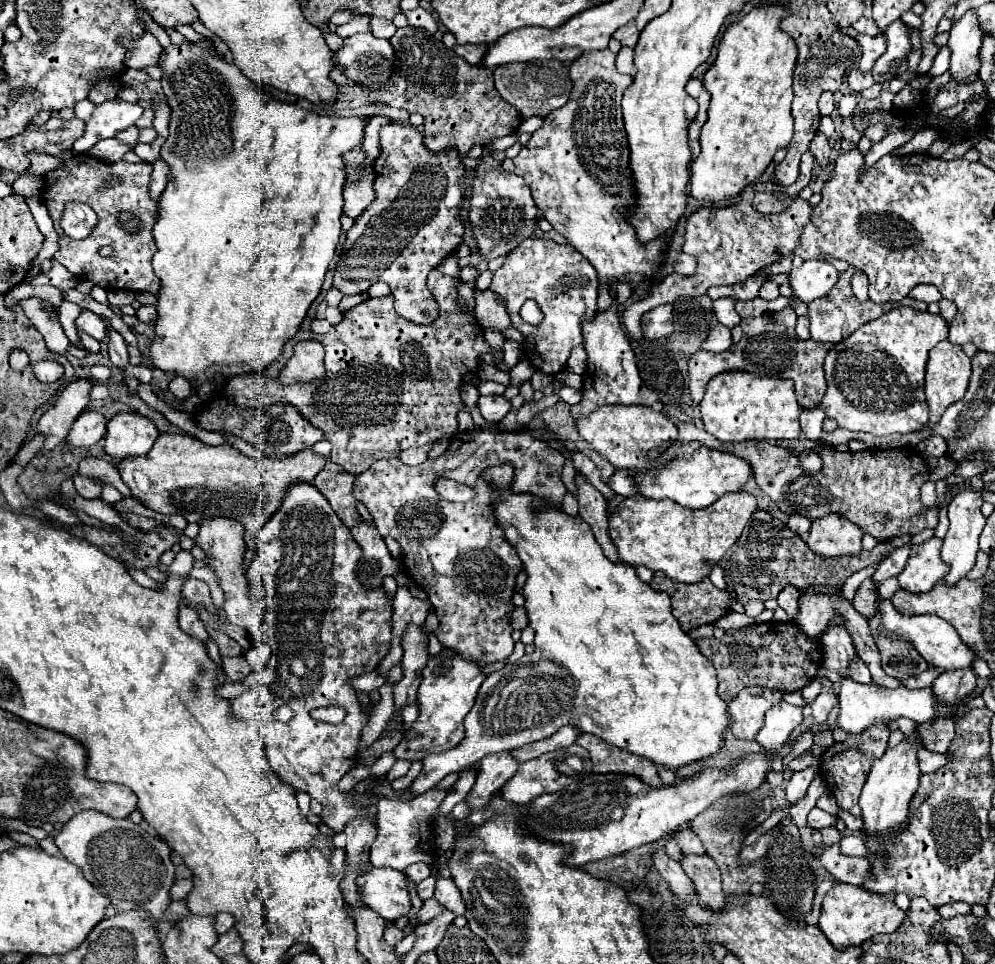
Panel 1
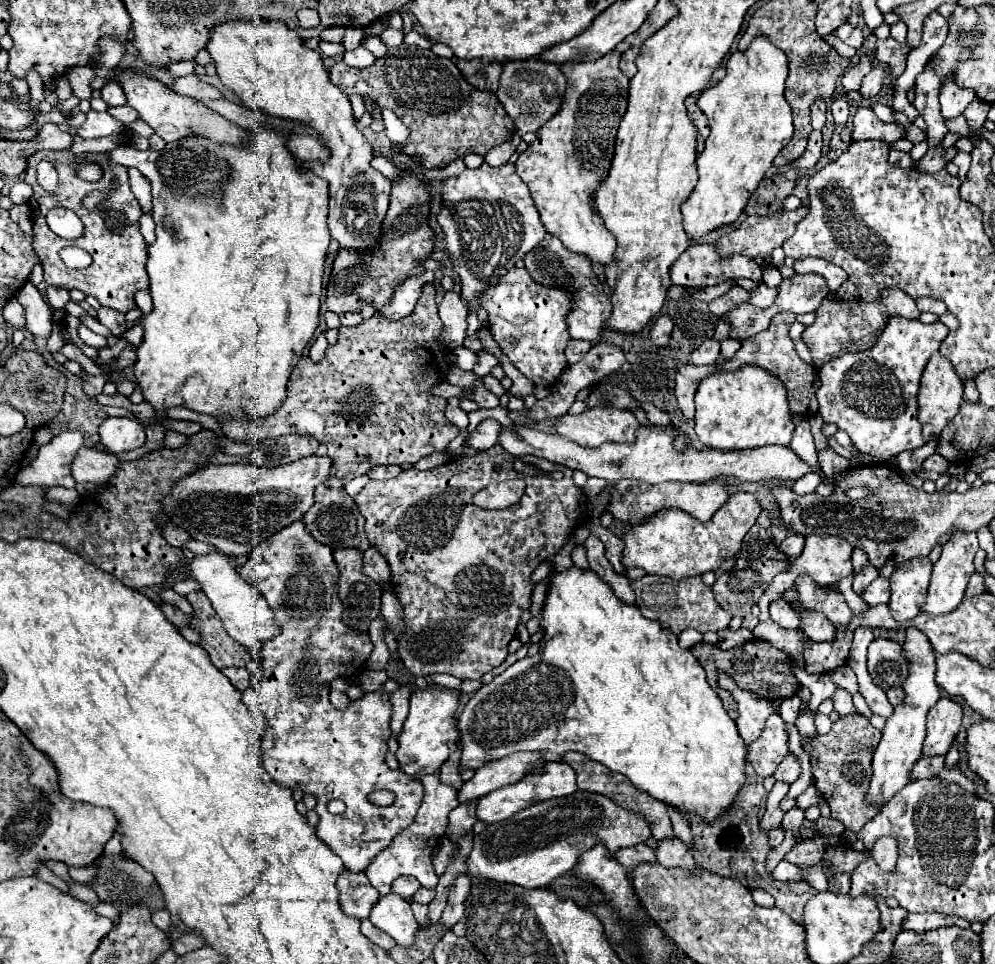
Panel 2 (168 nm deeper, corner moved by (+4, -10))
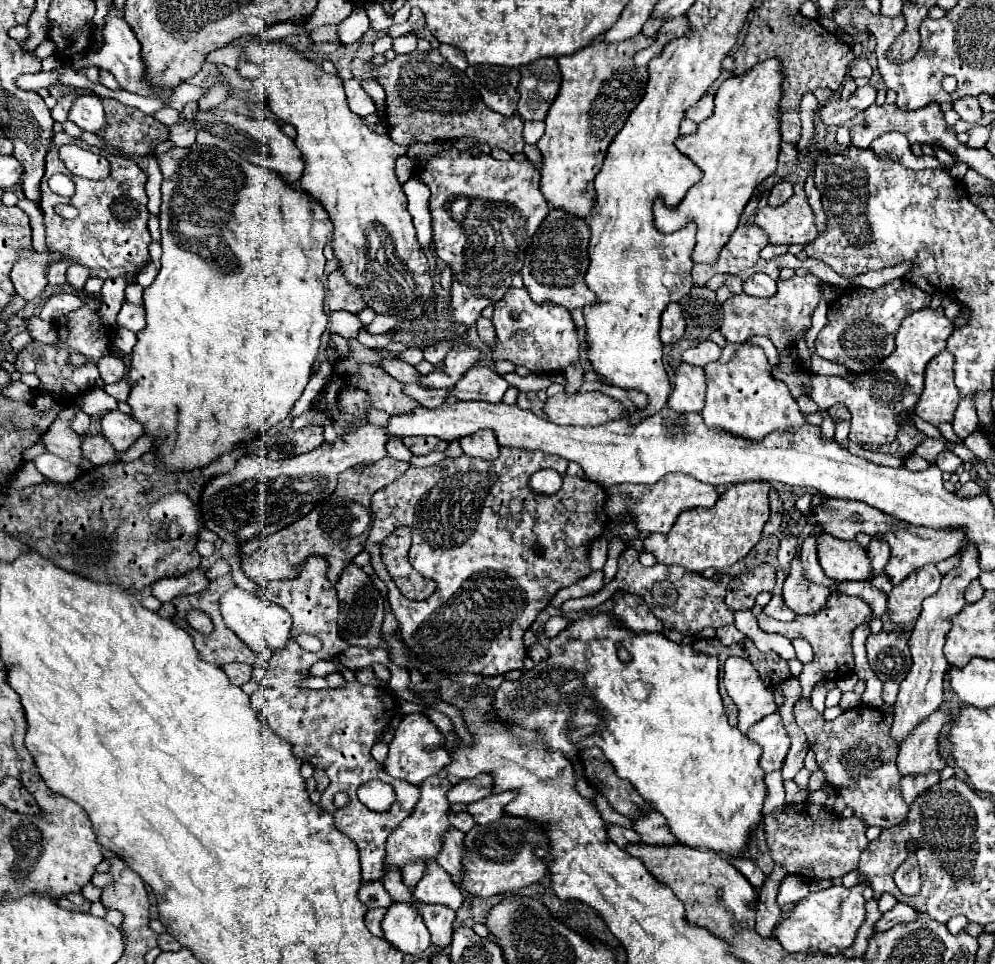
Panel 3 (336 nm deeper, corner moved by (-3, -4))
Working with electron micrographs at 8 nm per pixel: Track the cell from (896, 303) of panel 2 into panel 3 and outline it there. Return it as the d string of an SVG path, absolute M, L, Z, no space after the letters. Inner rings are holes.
M894 280L876 290L850 288L844 290L828 308L828 324L820 330L814 348L820 358L844 364L850 372L868 372L876 362L894 350L894 334L904 316L930 304L930 294L922 292L908 280Z

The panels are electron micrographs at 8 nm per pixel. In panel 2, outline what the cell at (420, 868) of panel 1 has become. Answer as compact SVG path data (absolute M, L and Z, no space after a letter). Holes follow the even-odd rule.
M403 876L403 878L397 878L395 882L393 882L393 892L397 892L399 896L403 896L403 898L411 898L417 890L419 890L419 882L415 880L415 878L411 878L411 876Z

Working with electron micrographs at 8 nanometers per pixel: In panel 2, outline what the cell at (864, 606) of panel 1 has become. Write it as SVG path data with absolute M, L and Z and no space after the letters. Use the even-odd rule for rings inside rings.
M865 564L865 566L861 568L861 572L855 574L853 590L855 590L857 594L861 594L861 592L865 590L865 586L869 586L877 576L879 576L879 570L877 570L873 564Z

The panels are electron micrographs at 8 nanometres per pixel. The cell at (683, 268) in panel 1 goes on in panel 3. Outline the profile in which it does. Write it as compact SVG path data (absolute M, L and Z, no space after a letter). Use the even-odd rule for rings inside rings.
M740 224L740 226L734 230L734 234L730 236L730 240L724 244L724 248L720 250L720 256L718 256L718 260L716 260L714 264L694 264L694 266L692 266L692 272L690 272L690 274L692 274L694 286L706 286L706 282L708 282L714 274L734 274L734 276L740 276L742 280L746 280L746 278L750 278L750 276L756 274L756 272L764 272L764 274L768 274L770 278L778 280L778 274L780 274L782 268L800 268L800 266L802 266L802 262L800 262L796 256L792 256L792 254L776 256L776 258L772 258L770 262L762 260L758 252L760 252L766 244L768 244L768 238L766 238L766 234L764 234L758 226Z

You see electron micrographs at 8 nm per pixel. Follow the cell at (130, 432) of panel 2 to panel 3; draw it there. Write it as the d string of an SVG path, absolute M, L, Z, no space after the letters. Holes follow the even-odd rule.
M114 410L102 418L102 434L116 450L124 452L144 434L144 426L140 426L140 422L136 422L130 414Z

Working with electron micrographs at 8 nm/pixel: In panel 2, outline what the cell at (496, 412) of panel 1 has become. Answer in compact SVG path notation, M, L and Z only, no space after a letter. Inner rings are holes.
M491 418L483 420L475 428L475 432L469 434L469 438L465 440L465 446L473 448L473 450L479 450L479 452L495 446L497 444L497 428L501 428L497 420L491 420Z

